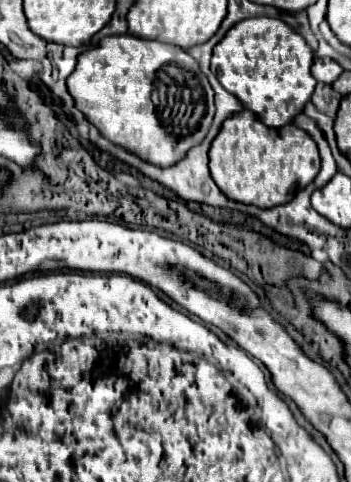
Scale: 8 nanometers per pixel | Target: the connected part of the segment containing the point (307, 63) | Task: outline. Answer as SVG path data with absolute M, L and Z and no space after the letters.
M257 16L237 22L215 46L211 70L223 88L235 94L241 104L255 112L271 128L291 124L295 114L309 102L317 80L311 76L313 50L301 34L277 18Z

